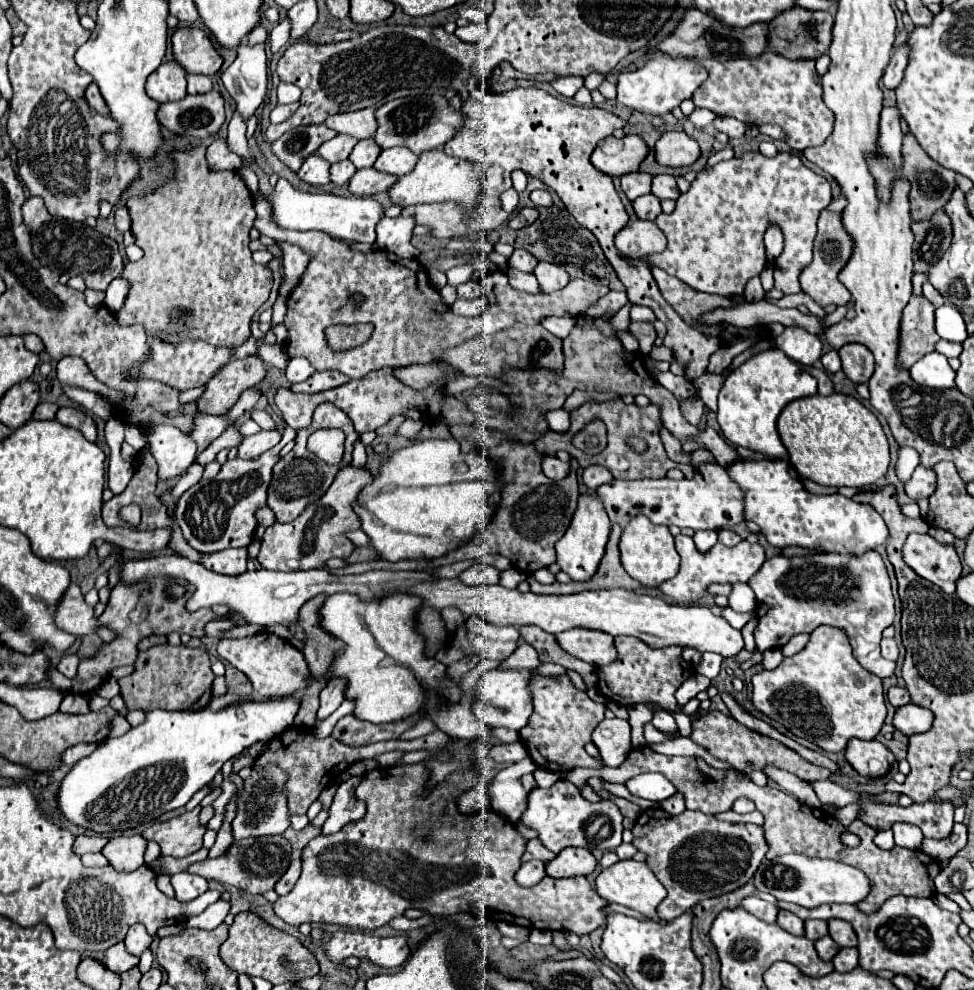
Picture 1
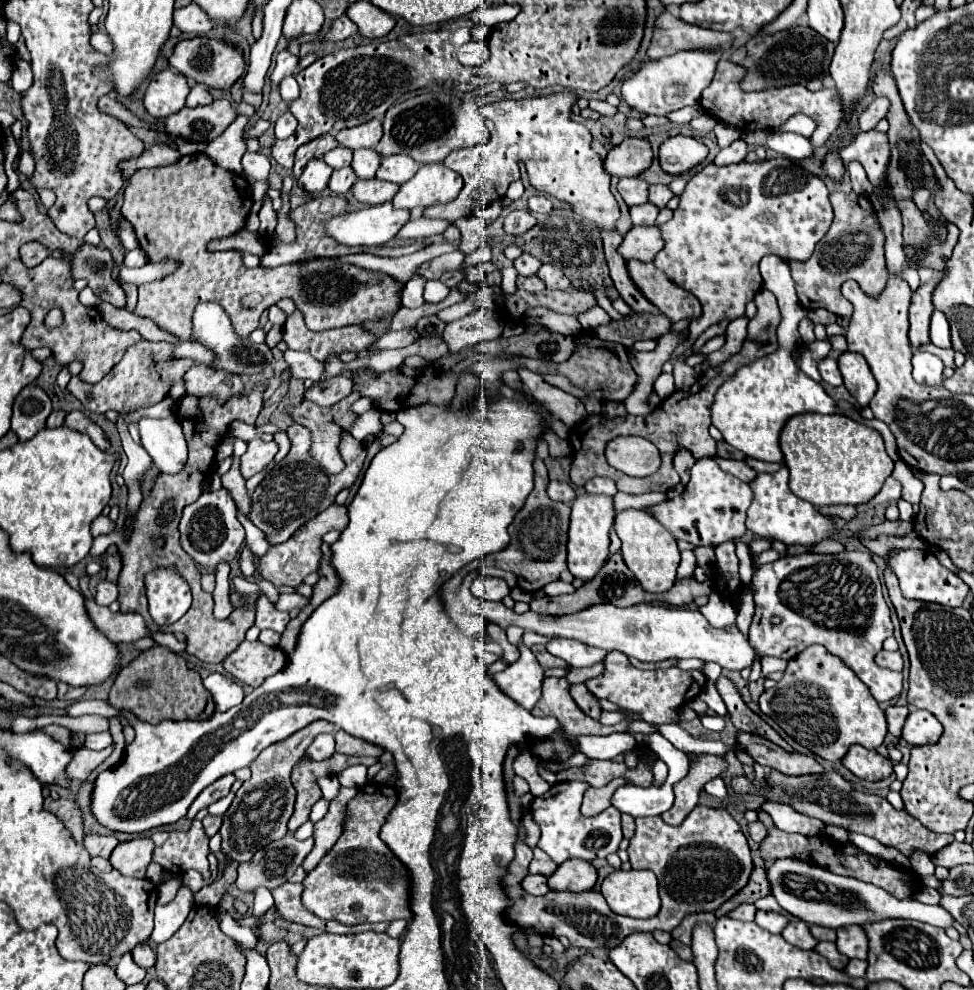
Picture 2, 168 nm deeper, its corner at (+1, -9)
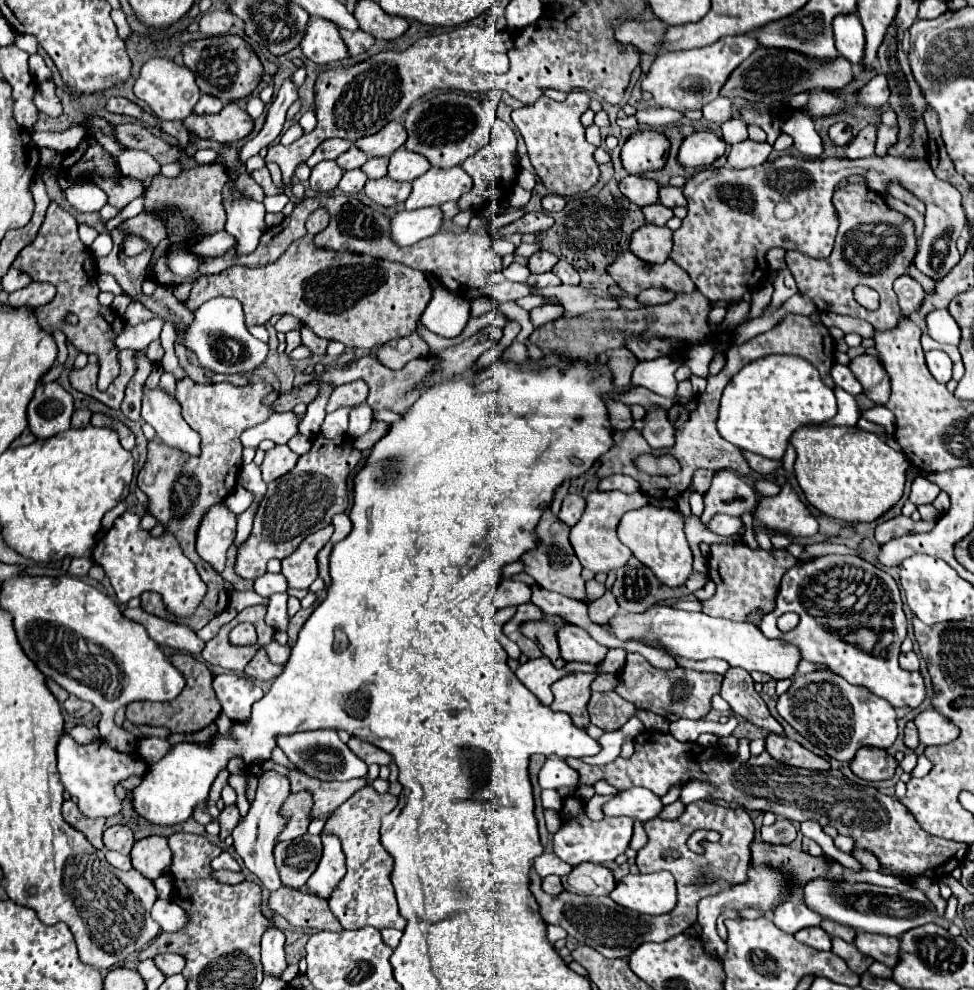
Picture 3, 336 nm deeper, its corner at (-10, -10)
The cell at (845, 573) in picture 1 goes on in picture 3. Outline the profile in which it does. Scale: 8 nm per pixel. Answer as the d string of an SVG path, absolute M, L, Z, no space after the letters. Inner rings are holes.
M820 556L818 560L814 558L812 564L800 562L794 568L790 568L782 576L780 592L776 598L776 610L766 614L760 620L760 630L766 638L784 638L790 644L796 644L800 648L804 660L828 664L836 674L846 678L850 684L868 688L872 694L888 700L894 708L896 706L918 708L922 704L922 700L926 698L926 686L924 686L922 674L920 672L906 672L898 666L900 644L904 642L906 632L908 632L908 622L906 622L904 610L902 610L902 600L900 600L900 590L890 574L886 574L878 566L866 562L864 558L858 558L858 556ZM786 612L796 612L800 616L800 622L798 622L796 630L782 634L776 626L776 620ZM850 624L856 626L856 632L858 632L858 628L870 630L874 644L868 646L860 640L852 642L850 640Z

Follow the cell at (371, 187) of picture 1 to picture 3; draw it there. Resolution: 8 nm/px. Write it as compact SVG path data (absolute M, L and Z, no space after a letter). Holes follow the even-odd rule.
M388 176L378 180L368 180L364 186L364 192L370 200L374 200L380 206L396 206L402 204L412 190L410 182L396 182Z

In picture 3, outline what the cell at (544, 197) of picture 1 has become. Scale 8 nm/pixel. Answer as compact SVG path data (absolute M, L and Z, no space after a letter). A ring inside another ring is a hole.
M548 194L542 198L542 208L546 212L560 212L564 206L566 206L566 200L558 194Z

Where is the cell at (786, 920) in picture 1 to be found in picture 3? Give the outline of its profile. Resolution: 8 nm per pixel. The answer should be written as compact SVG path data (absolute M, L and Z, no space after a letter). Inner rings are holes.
M820 926L804 928L804 930L796 932L794 938L798 938L802 944L806 944L806 946L810 946L810 948L816 948L816 950L830 950L830 948L832 948L830 936L828 936Z

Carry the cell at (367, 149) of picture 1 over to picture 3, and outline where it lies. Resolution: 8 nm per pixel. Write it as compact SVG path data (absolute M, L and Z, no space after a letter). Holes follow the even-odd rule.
M368 158L368 162L360 170L368 178L384 178L388 172L388 158Z

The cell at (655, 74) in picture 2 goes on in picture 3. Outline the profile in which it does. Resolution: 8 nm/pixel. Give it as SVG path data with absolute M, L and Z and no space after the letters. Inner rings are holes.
M724 36L722 40L694 50L662 52L654 58L650 72L642 80L642 90L650 92L658 106L666 106L678 112L700 110L704 104L718 98L720 88L728 80L730 72L740 66L758 48L752 36Z

